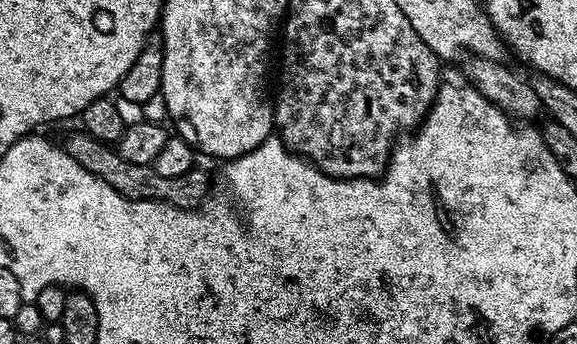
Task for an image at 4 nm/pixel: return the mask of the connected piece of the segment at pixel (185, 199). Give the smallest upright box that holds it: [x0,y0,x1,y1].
[62,131,210,209]

